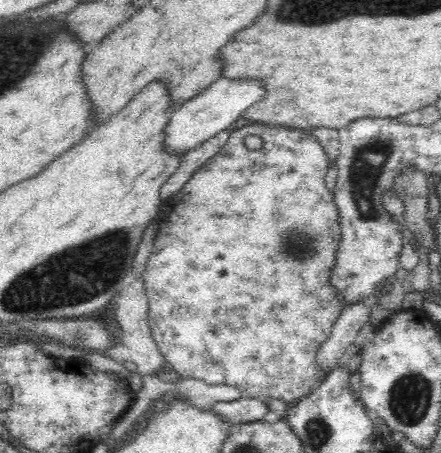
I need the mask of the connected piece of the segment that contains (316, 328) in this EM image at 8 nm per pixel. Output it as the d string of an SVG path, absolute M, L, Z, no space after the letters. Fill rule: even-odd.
M254 123L231 130L228 141L222 149L211 157L182 186L182 189L168 198L159 207L156 217L158 231L154 241L154 251L150 254L143 279L149 298L149 326L152 338L158 344L165 362L177 371L182 378L200 379L210 385L226 384L237 387L242 398L268 397L288 401L290 404L306 397L323 381L324 370L316 364L318 347L324 344L332 334L336 321L347 302L331 285L334 261L341 240L341 229L338 206L333 191L326 187L329 157L322 144L309 131L284 126L269 126ZM248 135L258 135L263 146L258 150L250 150L244 144Z

